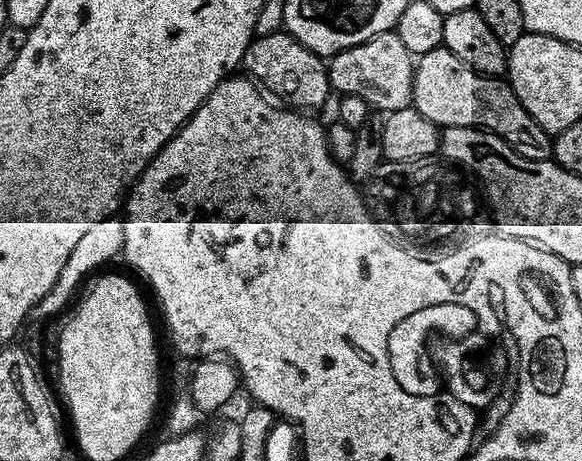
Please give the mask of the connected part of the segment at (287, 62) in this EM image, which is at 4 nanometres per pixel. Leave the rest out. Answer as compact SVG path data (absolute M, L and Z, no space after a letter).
M287 31L261 33L253 36L252 41L248 44L244 52L242 69L261 90L267 91L273 98L281 97L281 99L284 100L281 102L293 110L312 111L308 109L320 109L328 101L330 86L325 62L322 60L320 54L309 51L297 37L293 37L292 34Z

